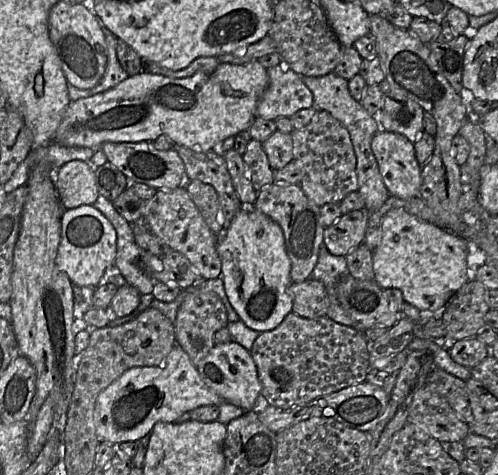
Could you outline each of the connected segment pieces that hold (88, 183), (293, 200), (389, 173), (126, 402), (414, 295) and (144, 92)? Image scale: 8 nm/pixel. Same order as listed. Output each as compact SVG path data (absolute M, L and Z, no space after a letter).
M70 161L58 168L54 185L63 209L93 205L99 196L94 172L85 161Z
M274 181L273 184L258 191L251 208L268 216L281 227L286 253L291 261L292 282L303 282L309 279L323 244L324 226L320 217L321 207L313 203L299 185L277 184Z
M380 130L372 139L371 149L390 195L418 197L422 166L416 159L414 143L399 133Z
M175 344L159 366L135 367L124 372L98 396L95 406L99 442L118 445L138 441L150 434L157 422L176 422L184 413L204 405L226 402L200 377L196 366L180 345Z
M391 209L382 218L379 242L373 251L374 281L382 289L401 290L404 301L421 311L441 311L457 291L472 279L472 267L470 269L468 265L471 252L470 244L463 238L422 221L404 209Z
M258 60L246 64L220 63L212 73L198 71L182 79L142 71L107 91L71 101L54 141L96 150L105 142L152 142L165 136L173 144L210 151L228 137L250 128L268 83L267 69Z

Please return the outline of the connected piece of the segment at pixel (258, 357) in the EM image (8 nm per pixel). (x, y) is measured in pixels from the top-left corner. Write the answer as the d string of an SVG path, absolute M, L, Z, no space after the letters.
M290 312L279 326L260 333L255 339L250 354L256 364L262 385L261 396L269 406L293 408L317 398L369 380L370 351L363 331L339 324L327 316L318 318L301 317Z

